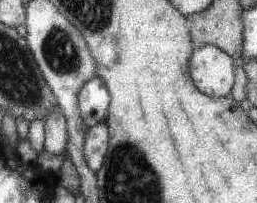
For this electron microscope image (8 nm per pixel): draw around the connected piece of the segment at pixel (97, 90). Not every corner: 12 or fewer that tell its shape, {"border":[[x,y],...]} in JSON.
{"border":[[91,77],[78,94],[81,119],[91,128],[107,120],[109,91]]}

